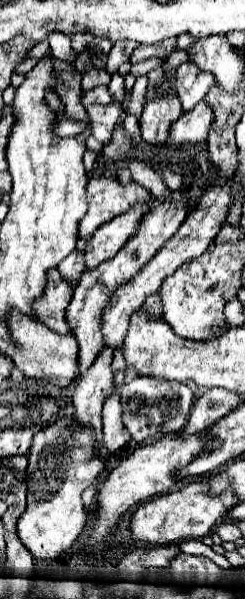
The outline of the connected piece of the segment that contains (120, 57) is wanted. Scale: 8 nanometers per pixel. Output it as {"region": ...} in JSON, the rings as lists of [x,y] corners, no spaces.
{"region":[[[120,40],[120,42],[116,42],[116,44],[112,46],[112,50],[110,50],[110,54],[108,54],[108,62],[106,62],[106,68],[104,68],[104,70],[106,70],[108,74],[118,72],[120,64],[124,64],[124,62],[130,60],[130,54],[132,54],[132,50],[134,50],[136,46],[138,46],[138,44],[132,42],[132,40]]]}

